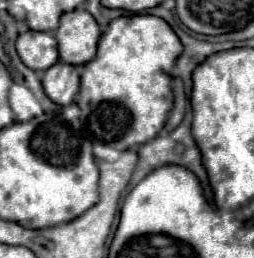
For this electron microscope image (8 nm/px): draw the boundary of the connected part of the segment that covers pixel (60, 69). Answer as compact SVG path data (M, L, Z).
M56 62L54 66L50 66L44 76L42 76L42 86L46 96L60 106L68 106L72 104L78 86L80 86L80 76L76 66L72 64L64 64L64 62Z

